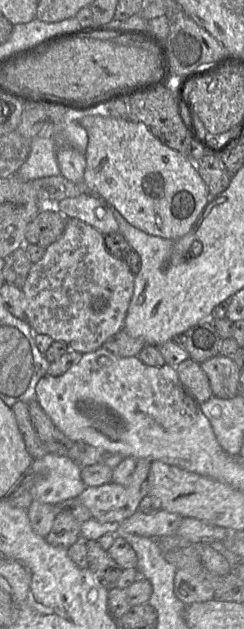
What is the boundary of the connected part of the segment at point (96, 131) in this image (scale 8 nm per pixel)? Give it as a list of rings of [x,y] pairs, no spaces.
[[[80,113],[80,124],[88,134],[86,168],[82,183],[74,183],[60,174],[34,179],[31,185],[39,199],[54,207],[66,198],[77,197],[83,193],[94,194],[118,211],[129,224],[147,234],[166,239],[184,236],[208,202],[207,186],[197,172],[195,161],[164,145],[142,122],[114,118],[108,114],[85,116]]]

